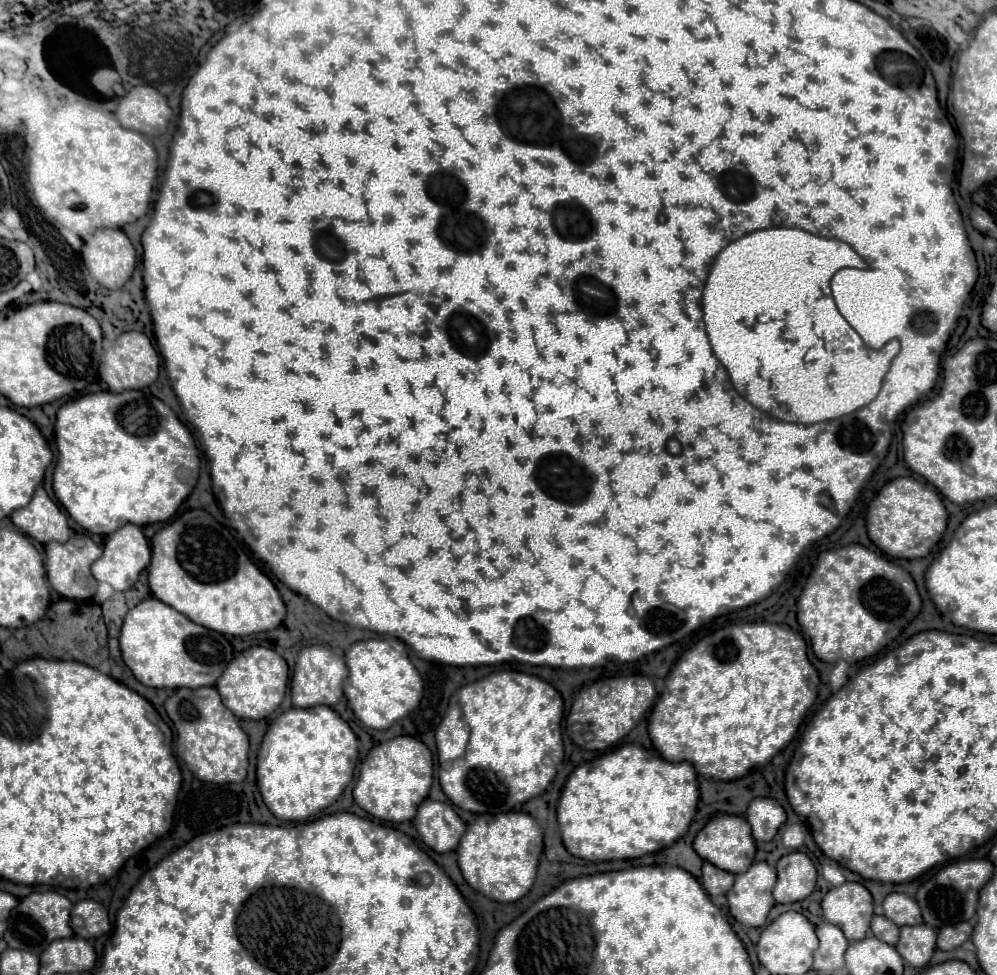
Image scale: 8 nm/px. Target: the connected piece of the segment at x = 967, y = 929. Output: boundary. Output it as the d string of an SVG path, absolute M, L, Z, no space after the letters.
M968 922L954 924L952 928L942 928L942 930L938 930L936 948L938 950L954 950L962 942L966 942L970 938L970 934L972 934L972 926Z

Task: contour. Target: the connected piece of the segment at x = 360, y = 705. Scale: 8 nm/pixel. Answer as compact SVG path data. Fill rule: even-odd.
M374 638L374 640L362 640L350 646L350 650L346 652L346 664L348 664L348 678L344 682L344 696L354 712L354 716L368 728L374 730L388 730L396 720L404 718L406 714L410 714L422 700L422 678L418 674L418 670L412 666L408 652L406 652L406 644L398 638Z

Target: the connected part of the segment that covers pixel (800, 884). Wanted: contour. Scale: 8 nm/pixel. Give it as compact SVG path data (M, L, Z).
M802 852L786 854L776 864L778 882L774 886L774 900L778 904L800 902L812 894L816 886L816 868Z

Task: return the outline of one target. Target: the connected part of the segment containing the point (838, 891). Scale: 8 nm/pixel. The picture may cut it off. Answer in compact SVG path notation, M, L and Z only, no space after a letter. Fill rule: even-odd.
M844 882L824 896L822 914L824 920L836 924L850 942L862 940L868 936L870 920L874 916L872 896L862 884Z

